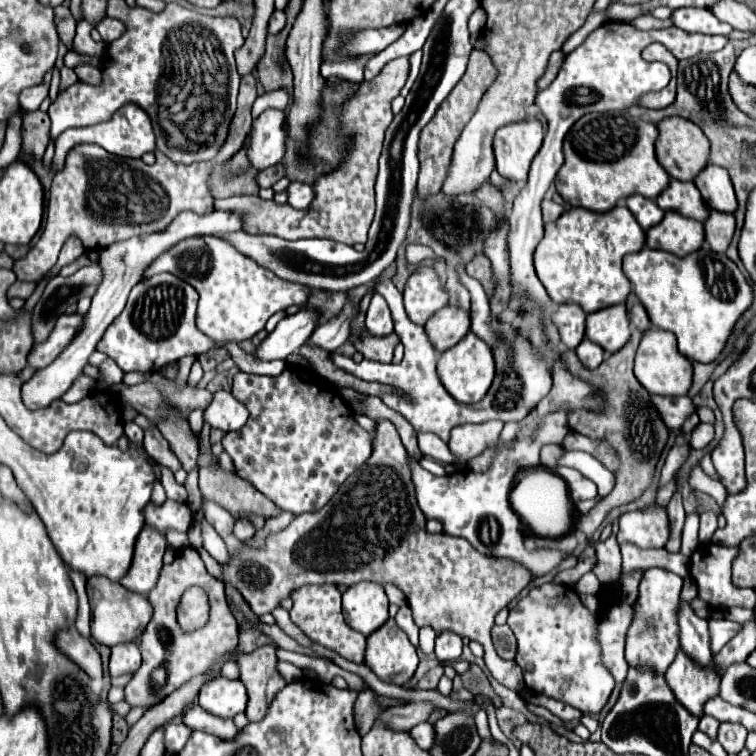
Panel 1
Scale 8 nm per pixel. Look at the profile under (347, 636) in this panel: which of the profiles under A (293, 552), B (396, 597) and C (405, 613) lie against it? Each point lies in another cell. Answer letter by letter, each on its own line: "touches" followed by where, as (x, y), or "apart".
A: touches (313, 584)
B: apart
C: apart

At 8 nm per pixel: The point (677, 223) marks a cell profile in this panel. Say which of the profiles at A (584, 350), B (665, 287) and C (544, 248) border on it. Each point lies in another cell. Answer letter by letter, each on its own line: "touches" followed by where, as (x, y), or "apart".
A: apart
B: touches (674, 253)
C: touches (644, 238)

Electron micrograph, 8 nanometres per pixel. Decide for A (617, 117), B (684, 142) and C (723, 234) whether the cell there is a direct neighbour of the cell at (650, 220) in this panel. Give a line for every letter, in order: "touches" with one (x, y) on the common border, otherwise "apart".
A: touches (639, 194)
B: apart
C: apart

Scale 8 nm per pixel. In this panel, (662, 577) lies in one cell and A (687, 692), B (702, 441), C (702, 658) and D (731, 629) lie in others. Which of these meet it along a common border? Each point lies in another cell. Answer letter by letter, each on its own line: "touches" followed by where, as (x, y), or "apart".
A: touches (672, 663)
B: apart
C: touches (678, 626)
D: apart

